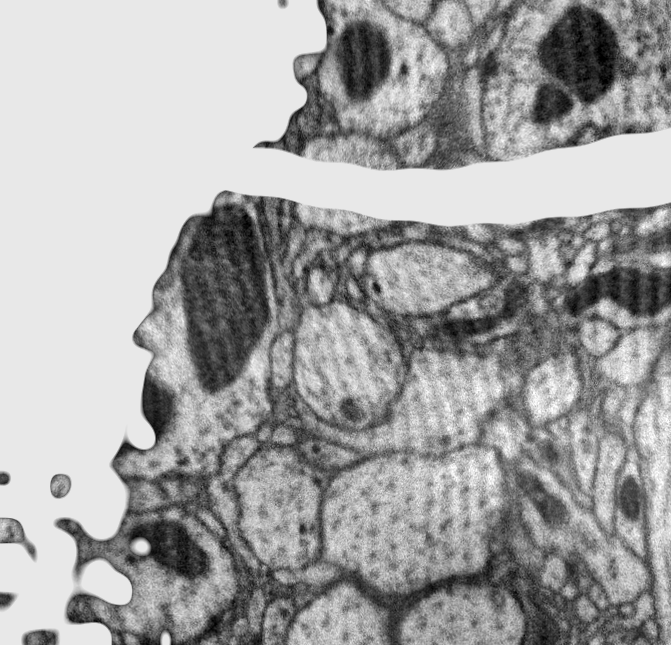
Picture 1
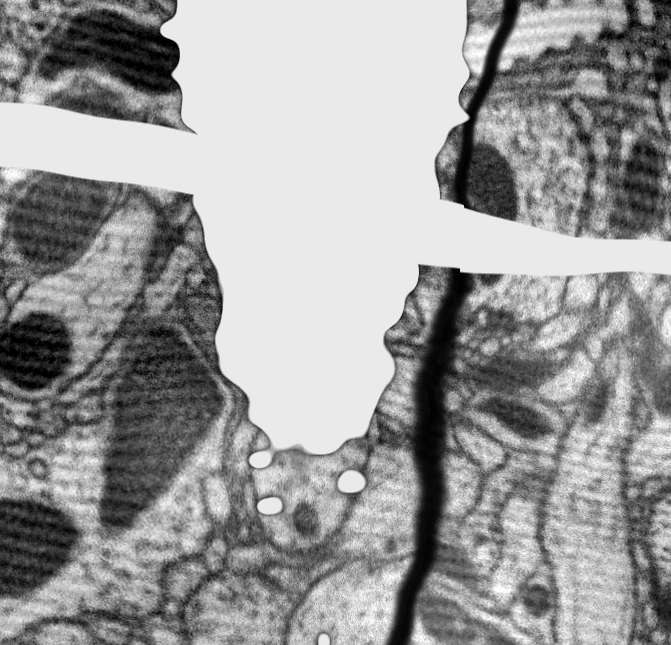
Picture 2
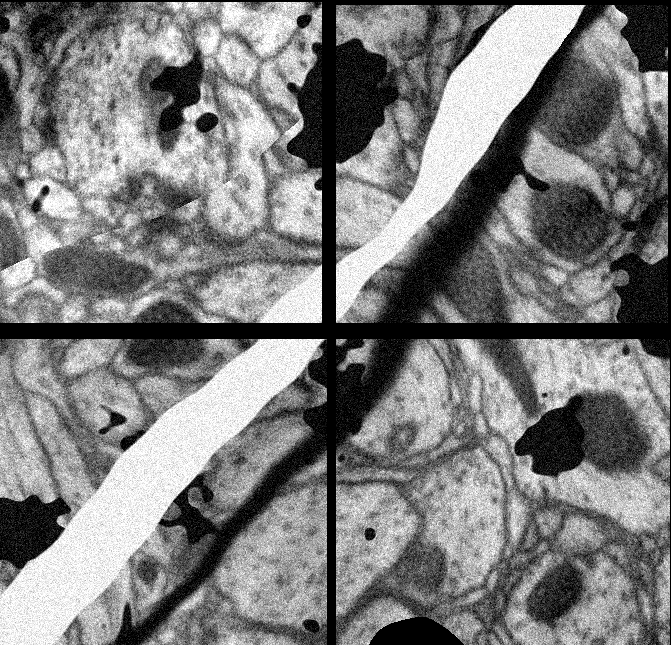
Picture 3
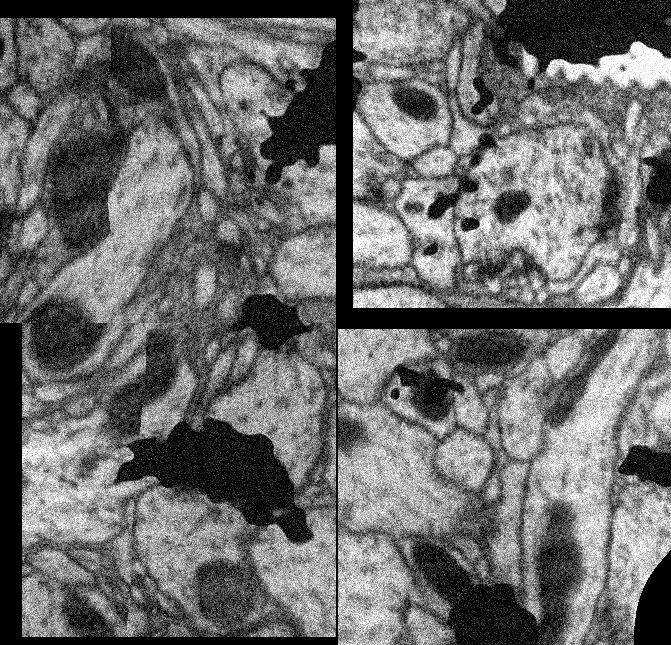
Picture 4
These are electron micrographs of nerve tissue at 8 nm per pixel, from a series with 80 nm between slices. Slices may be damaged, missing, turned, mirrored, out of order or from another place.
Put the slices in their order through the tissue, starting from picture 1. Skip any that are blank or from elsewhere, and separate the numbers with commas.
1, 2, 3, 4

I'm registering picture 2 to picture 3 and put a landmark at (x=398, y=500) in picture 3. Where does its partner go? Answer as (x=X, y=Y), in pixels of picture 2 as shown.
(x=311, y=607)

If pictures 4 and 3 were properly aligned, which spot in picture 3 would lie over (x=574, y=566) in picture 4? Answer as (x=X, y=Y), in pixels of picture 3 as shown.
(x=8, y=489)

